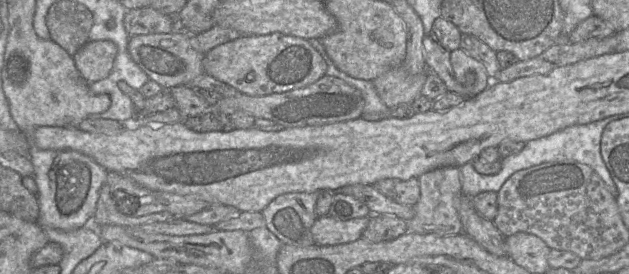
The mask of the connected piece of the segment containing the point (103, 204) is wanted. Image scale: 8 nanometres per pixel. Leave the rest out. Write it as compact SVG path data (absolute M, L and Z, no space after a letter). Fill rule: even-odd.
M104 184L100 190L96 212L93 217L93 226L141 226L154 222L171 222L175 220L177 220L176 217L169 212L153 213L140 217L128 216L121 213L116 207L109 186Z

